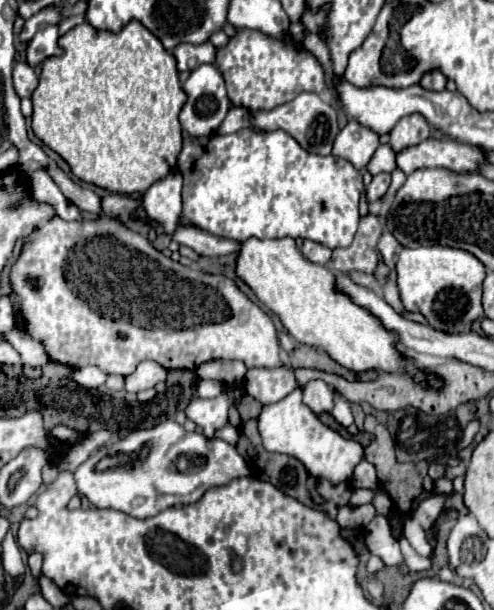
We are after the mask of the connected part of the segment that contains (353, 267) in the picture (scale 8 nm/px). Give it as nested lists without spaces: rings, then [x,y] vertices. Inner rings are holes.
[[[364,215],[360,219],[358,233],[354,243],[344,249],[334,249],[332,259],[328,261],[328,269],[334,273],[350,273],[360,271],[372,275],[378,265],[378,239],[382,237],[384,217],[382,215]]]

